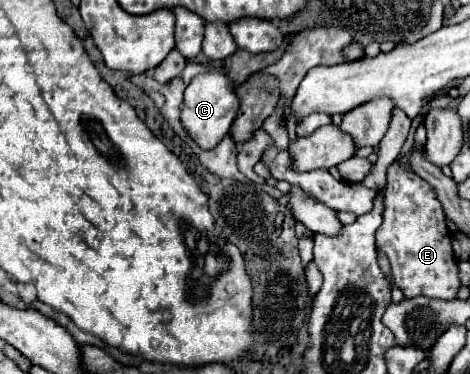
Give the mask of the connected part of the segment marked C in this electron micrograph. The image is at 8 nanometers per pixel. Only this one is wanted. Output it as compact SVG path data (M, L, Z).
M206 71L204 75L192 79L192 83L186 87L180 121L186 133L194 139L194 143L200 149L208 151L214 149L224 135L228 135L236 113L238 113L238 97L230 87L230 81L224 77L224 71Z

